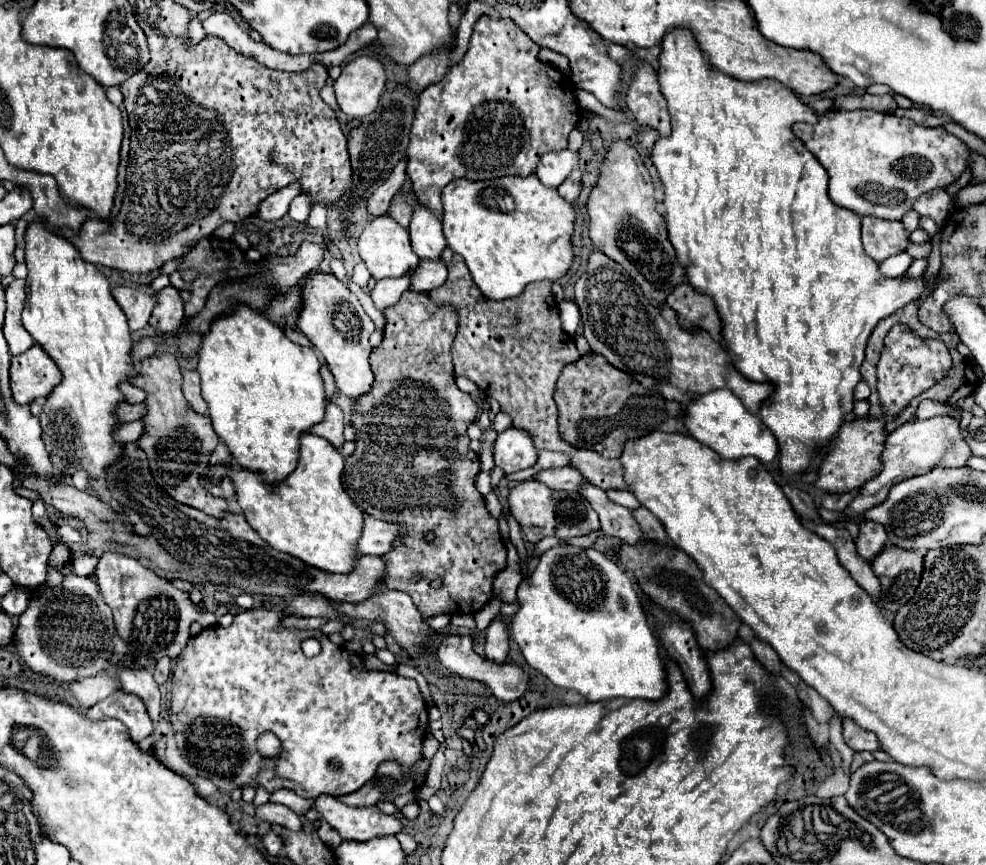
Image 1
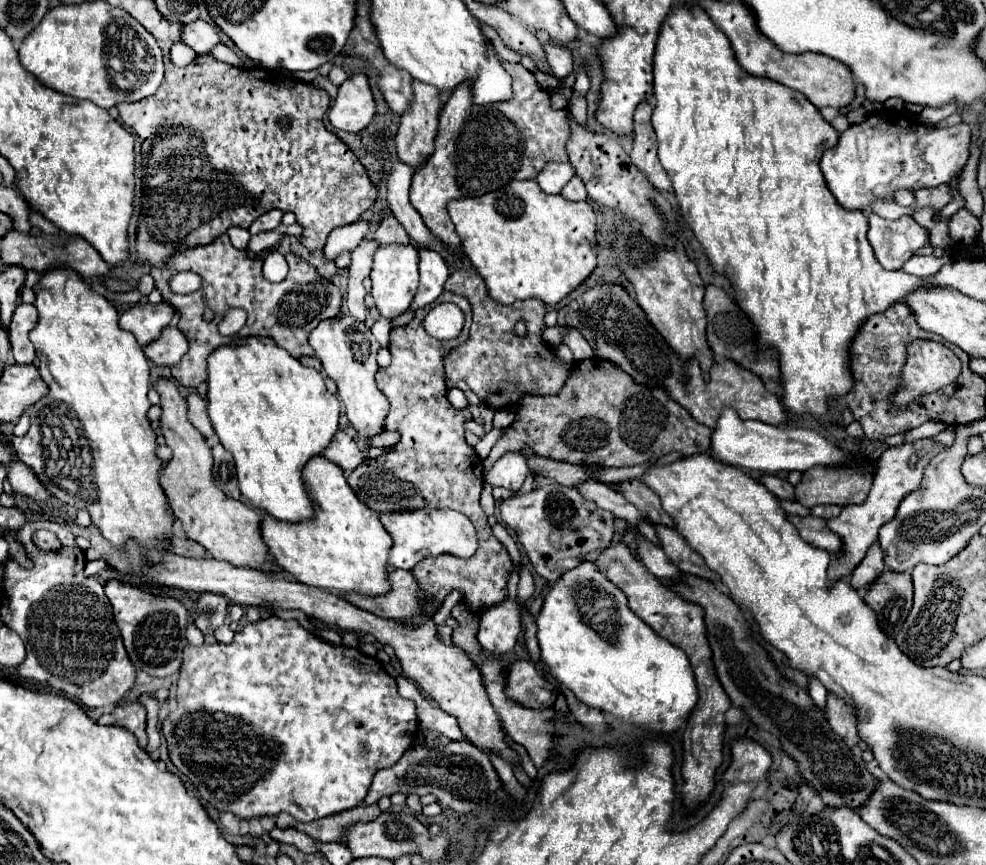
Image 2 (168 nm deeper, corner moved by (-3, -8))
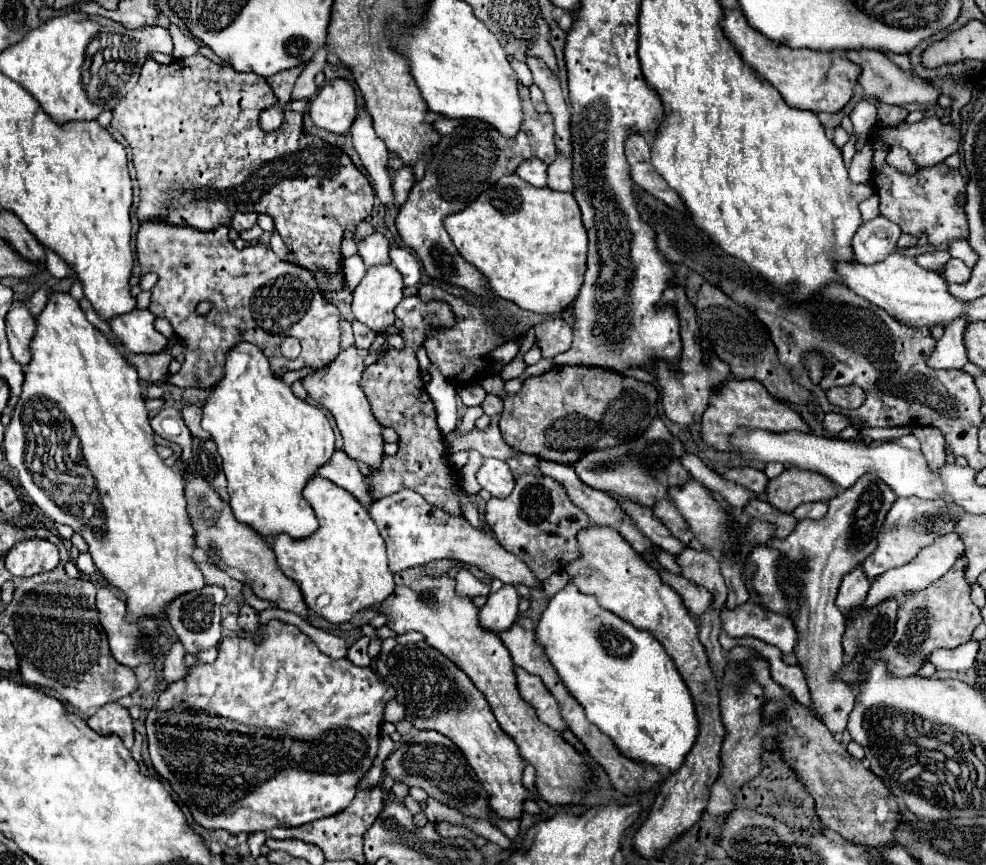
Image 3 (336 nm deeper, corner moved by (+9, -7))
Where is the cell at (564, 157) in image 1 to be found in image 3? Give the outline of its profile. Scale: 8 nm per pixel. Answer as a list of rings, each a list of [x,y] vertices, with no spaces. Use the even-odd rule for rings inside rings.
[[[527,159],[515,169],[515,175],[519,175],[521,179],[525,179],[527,183],[531,183],[535,187],[545,187],[547,185],[545,169],[547,169],[547,165],[541,159]]]

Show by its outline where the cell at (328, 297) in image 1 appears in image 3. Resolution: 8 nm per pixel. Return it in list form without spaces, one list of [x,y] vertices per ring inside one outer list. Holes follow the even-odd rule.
[[[353,345],[345,351],[341,351],[341,355],[335,359],[335,363],[331,363],[323,371],[305,375],[301,379],[301,383],[307,389],[309,397],[313,397],[317,403],[321,403],[335,417],[335,423],[343,437],[343,451],[347,453],[347,457],[351,457],[353,461],[365,463],[369,469],[379,469],[381,461],[383,461],[383,445],[385,445],[383,425],[377,423],[377,419],[373,417],[369,399],[361,389],[363,369],[365,369],[365,361],[357,353],[357,347]]]

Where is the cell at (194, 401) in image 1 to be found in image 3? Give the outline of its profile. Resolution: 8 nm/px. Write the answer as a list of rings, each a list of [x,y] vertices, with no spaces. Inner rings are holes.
[[[189,405],[189,407],[183,407],[183,419],[185,419],[185,425],[189,427],[191,435],[193,437],[199,437],[199,439],[209,439],[209,433],[201,429],[201,407],[197,405]]]

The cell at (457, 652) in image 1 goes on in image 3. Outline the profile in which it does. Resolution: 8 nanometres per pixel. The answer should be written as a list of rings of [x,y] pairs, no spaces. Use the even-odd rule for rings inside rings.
[[[517,667],[515,675],[517,675],[517,683],[519,683],[519,691],[521,691],[523,699],[537,709],[539,719],[541,719],[545,725],[549,725],[551,729],[559,731],[559,733],[561,733],[561,731],[567,731],[569,727],[567,727],[567,723],[565,723],[563,717],[561,717],[559,703],[557,703],[557,699],[547,691],[547,687],[545,687],[543,681],[539,679],[539,675],[527,673],[527,671],[523,671],[521,667]]]

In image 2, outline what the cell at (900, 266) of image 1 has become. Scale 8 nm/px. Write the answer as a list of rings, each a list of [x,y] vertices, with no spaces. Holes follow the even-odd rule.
[[[949,252],[943,258],[935,258],[933,254],[931,256],[913,256],[911,260],[907,260],[903,264],[903,270],[907,274],[915,274],[915,276],[931,276],[931,274],[939,272],[939,268],[943,264],[951,264],[951,262],[953,262],[953,258]]]

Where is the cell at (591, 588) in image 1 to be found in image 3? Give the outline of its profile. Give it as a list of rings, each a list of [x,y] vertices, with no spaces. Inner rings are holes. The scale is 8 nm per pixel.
[[[567,583],[543,611],[537,623],[537,641],[545,647],[569,693],[583,705],[587,719],[615,743],[621,755],[643,765],[661,765],[667,773],[675,773],[683,765],[685,755],[695,743],[699,721],[685,681],[653,635],[599,607],[593,595],[583,595],[573,583]]]

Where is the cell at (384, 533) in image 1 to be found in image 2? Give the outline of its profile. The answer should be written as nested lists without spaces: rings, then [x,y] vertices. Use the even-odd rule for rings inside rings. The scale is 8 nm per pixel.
[[[411,510],[403,514],[383,514],[381,524],[393,538],[393,546],[389,552],[391,568],[411,570],[423,558],[437,556],[443,552],[467,558],[473,556],[477,548],[477,534],[471,520],[467,520],[467,516],[455,510]]]

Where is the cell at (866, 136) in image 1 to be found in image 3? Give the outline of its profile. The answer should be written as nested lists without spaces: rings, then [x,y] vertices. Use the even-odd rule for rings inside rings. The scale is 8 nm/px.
[[[925,117],[925,119],[921,119],[919,123],[913,123],[913,125],[899,123],[893,129],[879,127],[875,131],[875,137],[873,137],[873,147],[879,147],[879,145],[887,145],[887,147],[901,145],[901,147],[905,147],[917,167],[931,167],[931,165],[945,161],[949,155],[953,155],[959,149],[959,143],[961,143],[961,129],[941,123],[939,117]]]

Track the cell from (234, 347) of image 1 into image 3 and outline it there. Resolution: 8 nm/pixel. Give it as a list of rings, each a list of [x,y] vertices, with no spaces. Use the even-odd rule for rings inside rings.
[[[239,343],[227,355],[225,377],[211,389],[211,397],[203,407],[201,427],[211,433],[223,459],[223,471],[229,481],[231,509],[239,523],[249,525],[261,537],[271,539],[287,533],[291,539],[307,539],[319,529],[319,521],[311,505],[303,499],[303,489],[317,469],[331,459],[335,451],[335,435],[325,413],[301,399],[297,399],[289,385],[277,379],[269,367],[267,357],[249,343]]]

